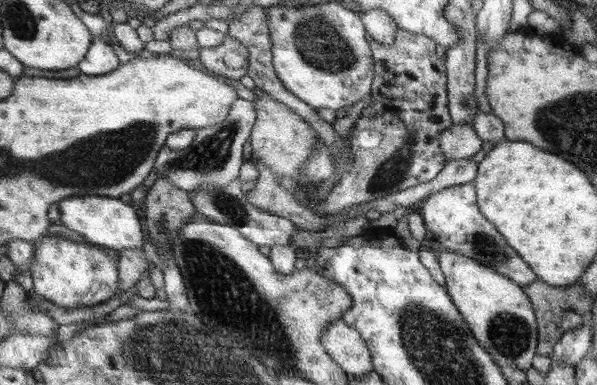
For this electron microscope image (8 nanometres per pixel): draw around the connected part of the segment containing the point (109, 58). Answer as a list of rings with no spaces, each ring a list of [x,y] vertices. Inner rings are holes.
[[[95,36],[94,43],[86,53],[86,58],[77,65],[77,68],[81,74],[97,76],[108,75],[119,65],[121,63],[119,63],[117,55],[113,53],[113,49],[100,36]]]

